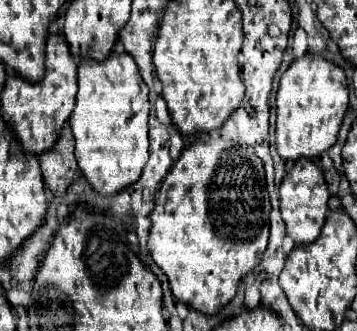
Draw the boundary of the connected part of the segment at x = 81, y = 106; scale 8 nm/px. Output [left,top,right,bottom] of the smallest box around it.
[69,52,149,196]

